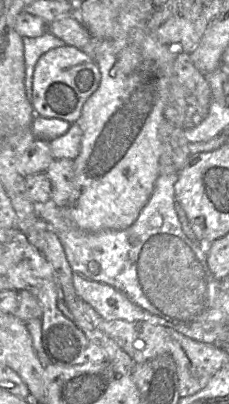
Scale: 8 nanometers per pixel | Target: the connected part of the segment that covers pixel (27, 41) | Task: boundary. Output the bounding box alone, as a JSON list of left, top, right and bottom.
[22,31,66,102]

